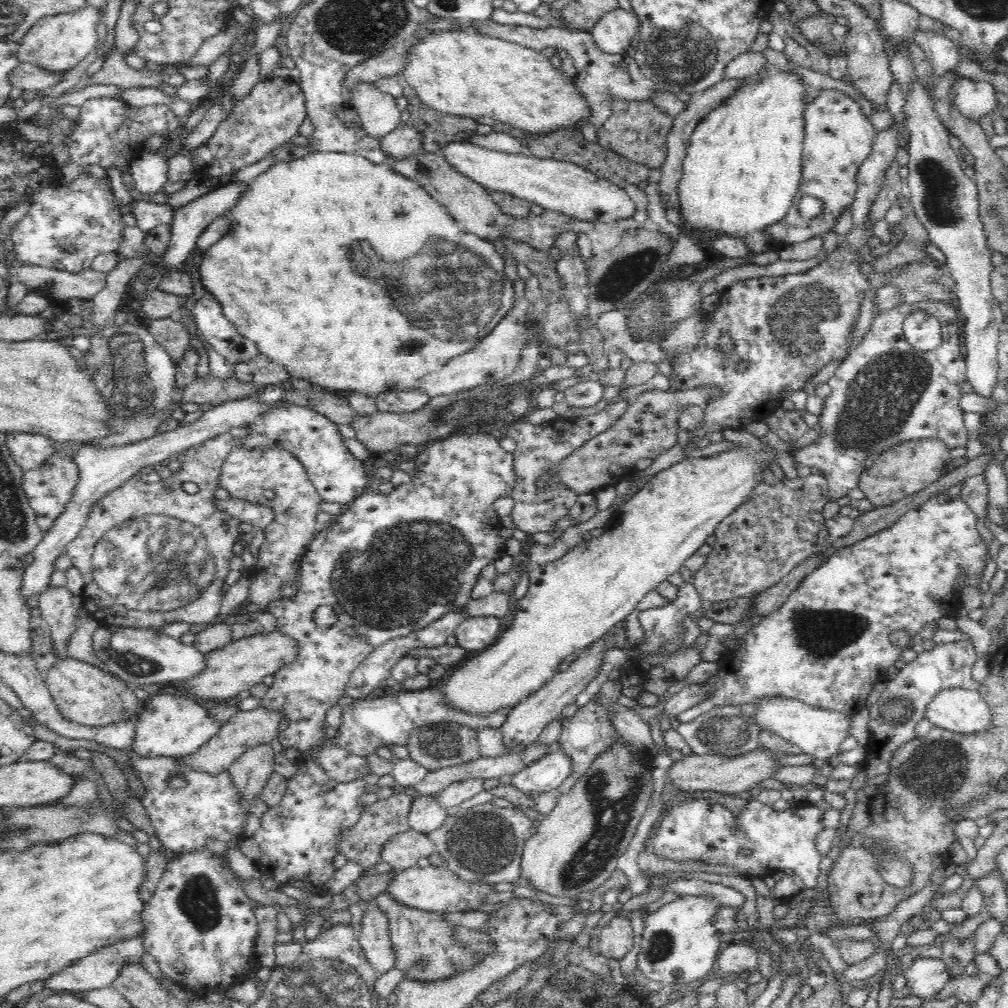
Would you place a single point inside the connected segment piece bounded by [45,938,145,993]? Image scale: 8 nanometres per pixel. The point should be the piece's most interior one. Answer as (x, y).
(98, 970)

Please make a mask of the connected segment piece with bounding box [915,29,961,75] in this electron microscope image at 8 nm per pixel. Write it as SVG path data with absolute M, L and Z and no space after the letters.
M920 29L916 32L915 42L925 51L929 62L934 63L936 75L955 70L957 63L961 61L955 41L947 39L932 29Z

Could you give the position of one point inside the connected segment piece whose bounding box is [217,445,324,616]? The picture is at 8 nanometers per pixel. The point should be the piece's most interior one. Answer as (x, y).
(246, 474)

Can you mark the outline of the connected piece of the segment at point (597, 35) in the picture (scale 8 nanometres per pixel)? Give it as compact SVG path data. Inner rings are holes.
M622 8L612 10L596 23L591 35L601 52L623 56L638 34L640 22L634 13Z

